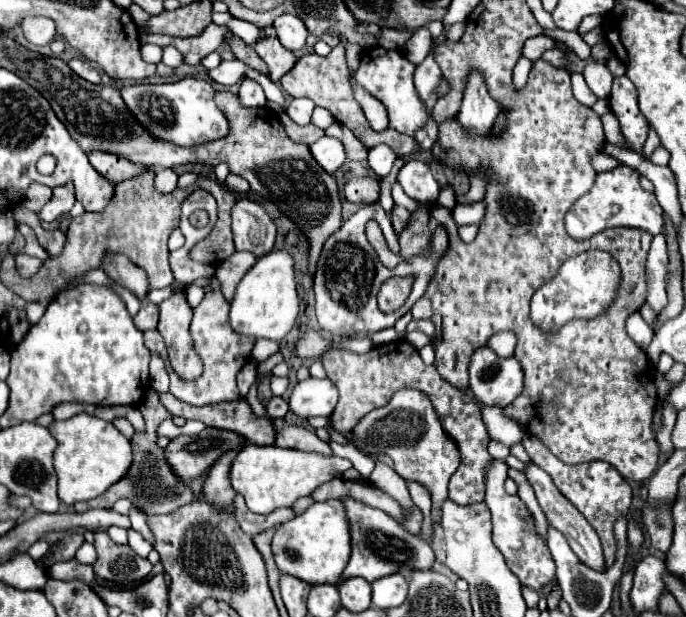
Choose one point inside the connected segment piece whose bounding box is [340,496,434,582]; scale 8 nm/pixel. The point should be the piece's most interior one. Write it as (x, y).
(380, 546)

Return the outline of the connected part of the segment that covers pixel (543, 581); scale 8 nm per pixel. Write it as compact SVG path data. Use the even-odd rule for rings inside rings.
M494 460L492 466L488 468L484 502L492 512L492 526L494 526L492 540L494 540L496 548L504 554L508 568L518 576L522 586L528 586L536 592L542 592L542 588L554 580L554 570L556 570L554 558L550 558L550 550L546 546L546 540L538 534L534 516L528 510L528 506L520 500L518 494L512 496L504 490L504 480L508 478L506 472L508 472L508 466L502 460Z

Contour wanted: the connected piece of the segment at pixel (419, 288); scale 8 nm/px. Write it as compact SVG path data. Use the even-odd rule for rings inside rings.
M368 204L364 208L360 208L356 214L352 214L340 230L336 230L334 234L330 234L330 238L326 240L318 266L316 266L316 318L318 324L322 326L322 330L330 332L330 334L354 334L354 332L378 332L384 328L392 328L394 322L398 318L402 318L406 312L410 312L412 304L422 298L422 294L426 292L426 286L432 282L434 278L434 270L438 266L438 262L442 260L442 254L446 254L446 246L448 246L448 234L446 228L444 230L436 230L430 238L430 248L424 254L416 254L410 260L400 262L396 268L386 268L380 258L376 256L374 248L370 246L366 234L364 234L364 226L366 222L374 218L380 222L382 232L388 240L388 246L394 254L400 254L400 244L398 244L398 236L392 228L392 220L390 216L384 212L384 208L380 204ZM414 274L414 286L410 292L410 298L406 300L406 304L390 314L384 314L378 304L376 304L376 294L382 286L382 282L390 276L408 276Z

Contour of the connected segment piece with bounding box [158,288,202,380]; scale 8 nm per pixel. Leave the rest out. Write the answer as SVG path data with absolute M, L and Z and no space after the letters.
M180 288L172 292L170 298L158 304L160 322L158 332L164 336L170 364L184 378L198 378L202 374L202 364L198 356L192 352L192 338L188 334L188 326L192 320L192 306L186 302L186 290Z

